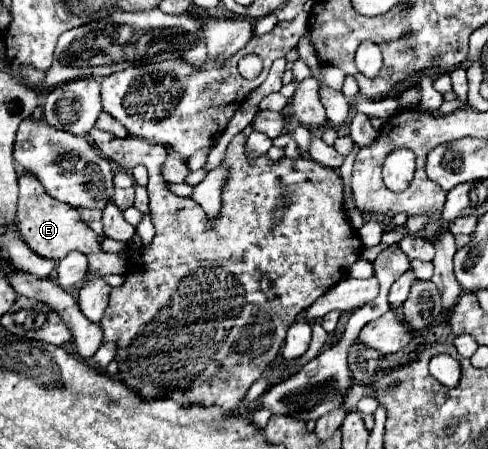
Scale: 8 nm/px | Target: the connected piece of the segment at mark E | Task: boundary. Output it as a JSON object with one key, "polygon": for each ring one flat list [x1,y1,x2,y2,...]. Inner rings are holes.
{"polygon":[[21,175,19,177,19,207,17,207,17,227,19,233,23,235,25,241,29,241,29,247,49,259,63,259,71,251,81,251,85,255,91,253,91,263,89,271,99,271,99,273,125,273,127,271,127,257,125,255,107,255,101,251,101,245,97,243,95,231,91,231,87,225,81,223,79,213,67,205,61,203,45,193,41,183,31,175]]}

